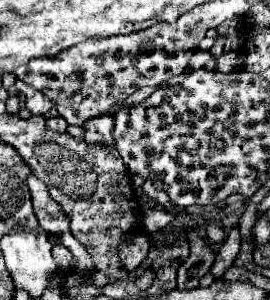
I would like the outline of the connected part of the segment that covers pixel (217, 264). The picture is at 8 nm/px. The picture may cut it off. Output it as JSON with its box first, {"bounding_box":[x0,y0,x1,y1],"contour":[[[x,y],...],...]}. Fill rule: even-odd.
{"bounding_box":[211,230,241,278],"contour":[[[230,230],[225,242],[219,248],[215,262],[211,266],[211,274],[215,278],[223,278],[223,274],[231,268],[231,264],[235,262],[237,254],[241,250],[241,242],[239,242],[239,232],[237,230]]]}

